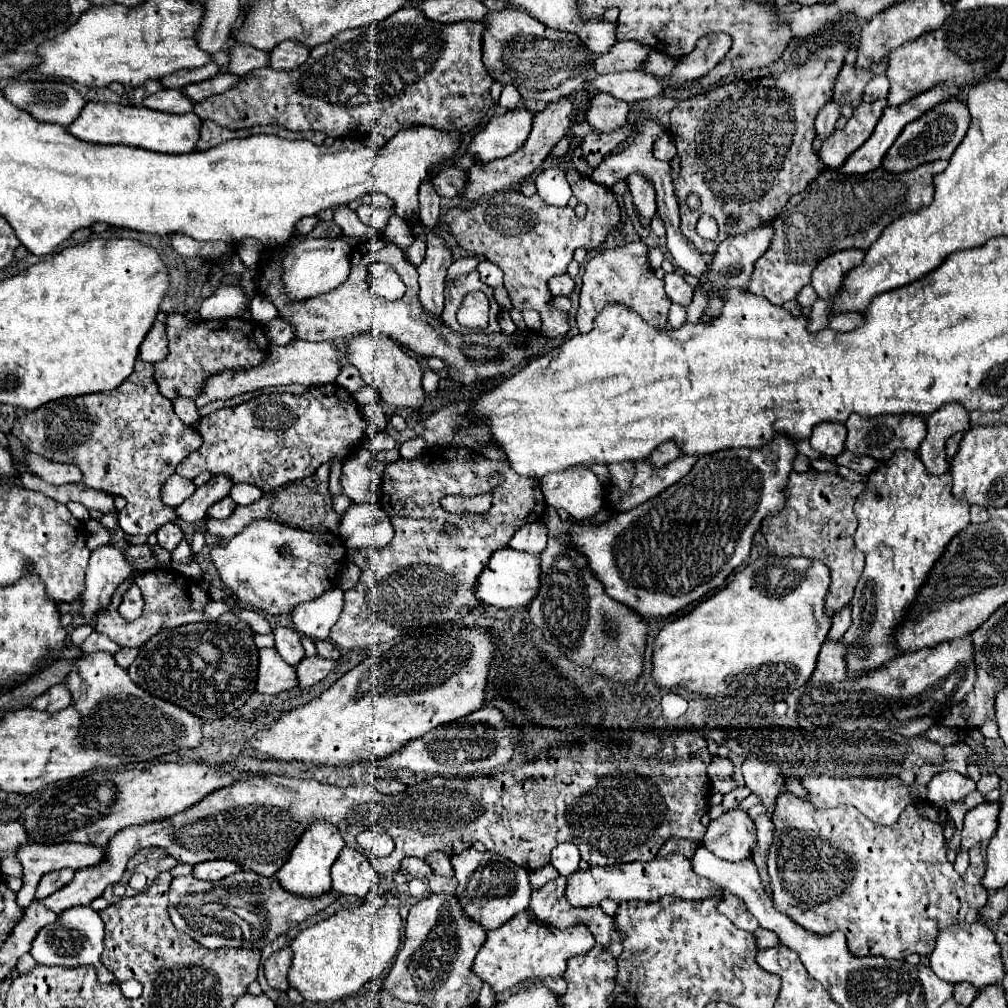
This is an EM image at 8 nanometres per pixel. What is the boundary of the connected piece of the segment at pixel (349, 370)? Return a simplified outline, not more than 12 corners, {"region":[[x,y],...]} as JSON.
{"region":[[343,365],[335,381],[349,393],[363,387],[361,373]]}

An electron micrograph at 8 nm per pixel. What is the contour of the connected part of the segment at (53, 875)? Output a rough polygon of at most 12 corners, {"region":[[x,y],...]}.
{"region":[[71,869],[51,871],[37,885],[35,899],[59,891],[73,879]]}

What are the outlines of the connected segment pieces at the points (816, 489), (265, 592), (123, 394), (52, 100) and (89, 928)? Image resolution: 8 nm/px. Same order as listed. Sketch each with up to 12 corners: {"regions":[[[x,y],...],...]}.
{"regions":[[[791,471],[761,523],[771,555],[831,569],[829,615],[865,567],[853,542],[863,483]],[[255,519],[211,557],[241,603],[279,617],[333,589],[335,533]],[[135,361],[115,391],[17,409],[11,433],[119,527],[177,519],[161,485],[201,445]],[[15,81],[3,95],[37,121],[71,125],[85,107],[71,85]],[[71,907],[43,927],[31,955],[41,965],[94,965],[115,978],[100,961],[103,921]]]}

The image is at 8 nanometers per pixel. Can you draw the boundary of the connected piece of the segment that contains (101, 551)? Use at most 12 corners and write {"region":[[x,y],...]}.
{"region":[[113,545],[91,553],[81,617],[107,609],[133,567]]}

